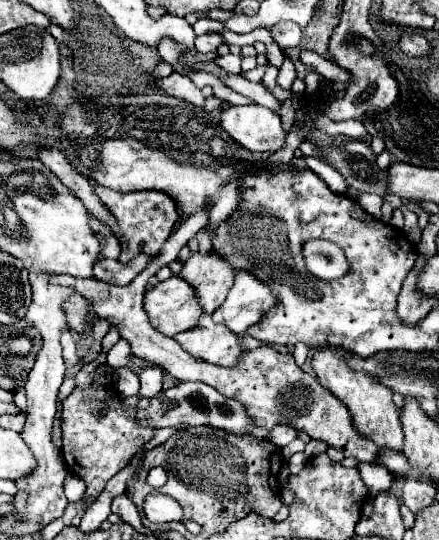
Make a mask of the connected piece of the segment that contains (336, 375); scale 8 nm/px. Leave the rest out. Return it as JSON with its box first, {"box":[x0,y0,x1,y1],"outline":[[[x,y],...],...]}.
{"box":[313,348,403,450],"outline":[[[317,348],[313,354],[313,370],[321,382],[321,386],[325,386],[335,398],[339,398],[349,414],[351,420],[355,422],[355,430],[361,432],[363,438],[371,438],[379,450],[403,450],[403,430],[401,430],[401,422],[399,422],[399,414],[397,408],[391,400],[391,390],[385,388],[383,384],[379,384],[373,376],[363,374],[363,372],[353,372],[347,368],[345,360],[351,354],[341,350],[341,348]]]}

